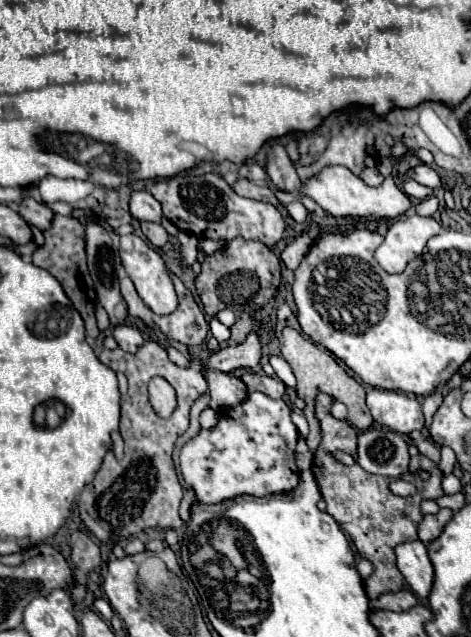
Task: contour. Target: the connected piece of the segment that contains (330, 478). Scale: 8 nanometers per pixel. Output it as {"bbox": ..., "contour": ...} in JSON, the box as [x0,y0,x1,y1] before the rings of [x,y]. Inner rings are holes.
{"bbox":[312,393,442,599],"contour":[[[320,393],[316,397],[316,417],[320,419],[320,425],[322,425],[322,443],[314,455],[312,471],[314,471],[316,481],[320,485],[320,493],[326,501],[326,511],[338,521],[338,525],[344,531],[348,531],[358,553],[374,563],[374,573],[364,581],[364,585],[366,585],[366,595],[370,599],[378,599],[382,593],[404,589],[404,577],[396,567],[394,549],[402,543],[410,543],[410,541],[418,539],[416,525],[412,519],[422,519],[420,503],[430,497],[430,493],[424,487],[442,489],[440,487],[442,471],[436,469],[436,463],[432,463],[430,459],[420,455],[416,463],[414,461],[410,463],[410,467],[416,465],[416,469],[430,471],[430,475],[432,475],[430,481],[422,481],[418,477],[412,477],[410,481],[416,485],[416,495],[396,497],[388,491],[388,483],[392,481],[390,477],[380,477],[380,475],[372,475],[368,471],[362,471],[362,467],[358,463],[354,463],[354,465],[338,463],[334,459],[336,451],[344,451],[356,459],[356,429],[350,423],[338,421],[330,415],[332,401],[334,399],[324,393]],[[426,463],[430,463],[430,467],[426,467]]]}

